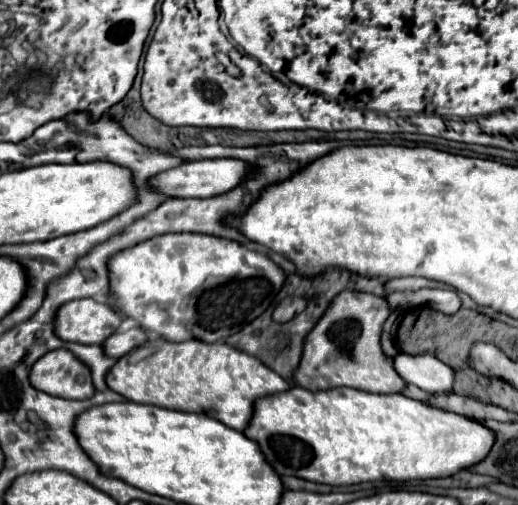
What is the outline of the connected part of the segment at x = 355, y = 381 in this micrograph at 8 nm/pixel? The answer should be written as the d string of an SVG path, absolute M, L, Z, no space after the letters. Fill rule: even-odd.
M351 290L337 294L333 306L329 306L305 340L301 360L292 378L294 385L311 392L337 386L349 386L377 394L403 392L407 384L395 372L393 358L385 356L379 344L381 326L389 312L391 308L387 298Z

